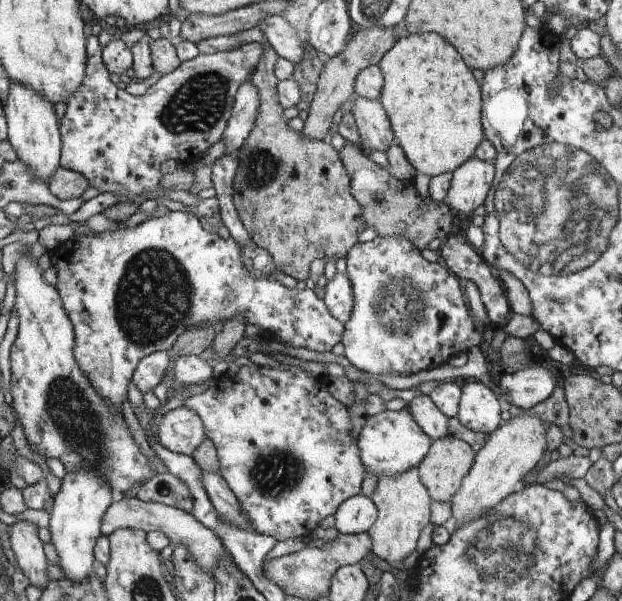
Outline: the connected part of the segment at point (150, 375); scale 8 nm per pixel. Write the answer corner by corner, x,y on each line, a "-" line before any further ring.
164,350
147,355
137,364
133,373
133,383
143,394
152,392
152,389
165,378
169,363
170,355

